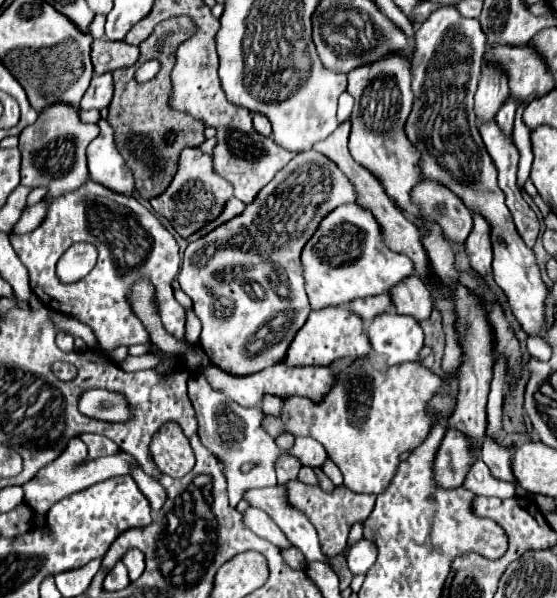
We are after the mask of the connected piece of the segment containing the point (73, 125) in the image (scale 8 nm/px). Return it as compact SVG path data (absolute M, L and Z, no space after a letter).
M53 103L39 113L39 119L25 127L19 135L19 151L23 155L21 163L21 185L49 187L47 197L63 195L63 191L73 191L81 187L89 173L85 163L87 145L99 135L97 125L85 125L79 117L79 107L69 103Z

